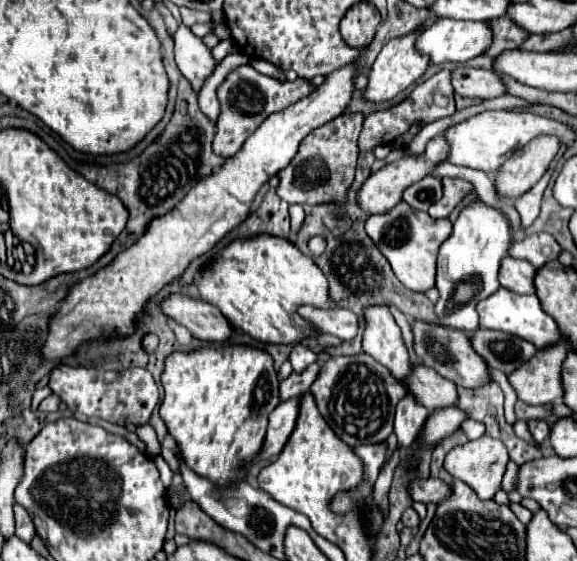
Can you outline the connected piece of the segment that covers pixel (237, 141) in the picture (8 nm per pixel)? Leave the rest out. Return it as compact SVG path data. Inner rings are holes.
M252 65L236 67L234 71L230 71L230 75L226 75L226 81L222 81L222 85L218 87L218 93L216 93L222 113L220 113L220 119L216 123L214 153L224 157L224 159L232 157L244 145L244 141L262 125L262 121L270 113L286 109L288 105L296 103L298 99L310 95L312 89L314 87L310 87L306 79L280 83L276 79L270 79L270 77L258 73Z

